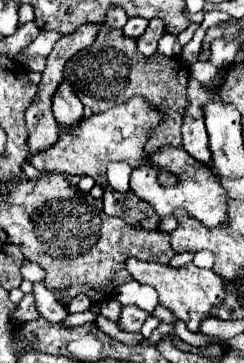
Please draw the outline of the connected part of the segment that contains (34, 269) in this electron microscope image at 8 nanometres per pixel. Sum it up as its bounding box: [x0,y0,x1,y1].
[21,261,43,281]

